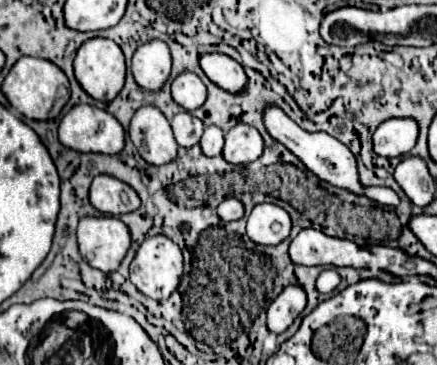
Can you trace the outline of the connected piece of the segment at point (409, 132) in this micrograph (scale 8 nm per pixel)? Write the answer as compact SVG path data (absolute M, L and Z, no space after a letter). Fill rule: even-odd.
M411 118L385 120L373 134L373 150L377 156L385 158L403 156L415 146L417 132L417 122Z

